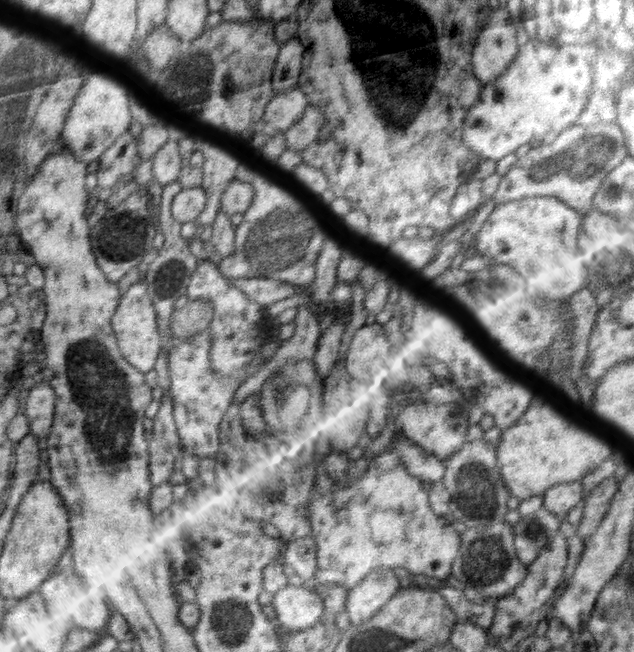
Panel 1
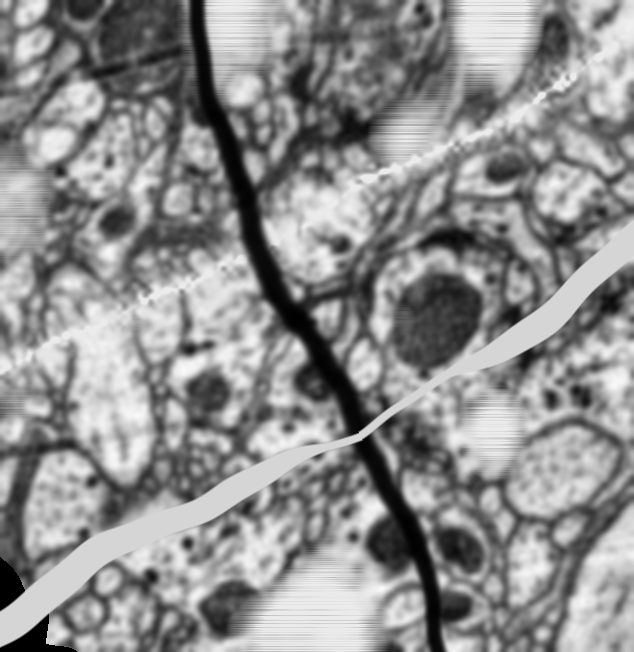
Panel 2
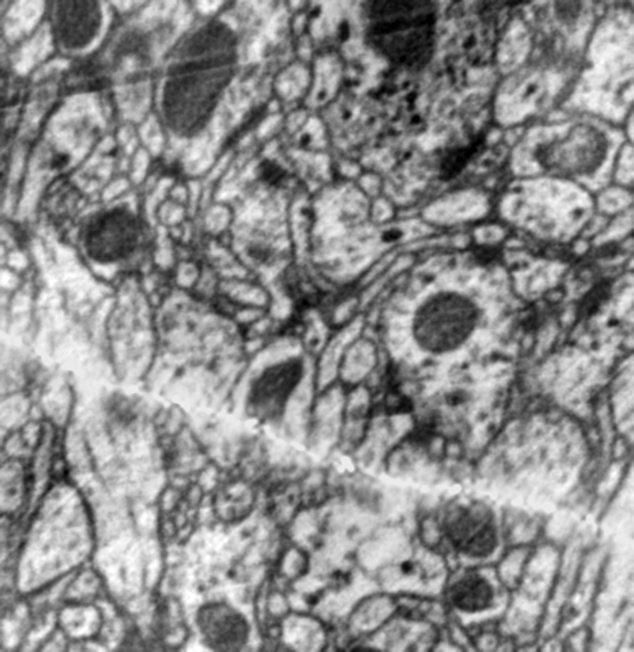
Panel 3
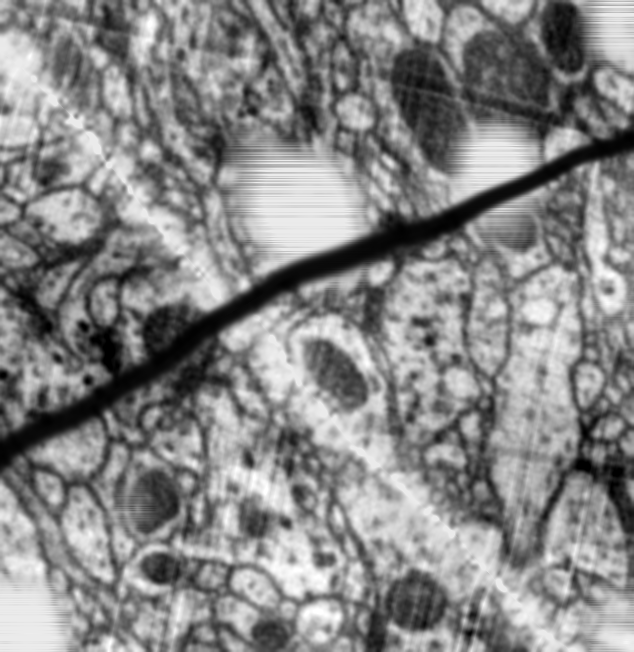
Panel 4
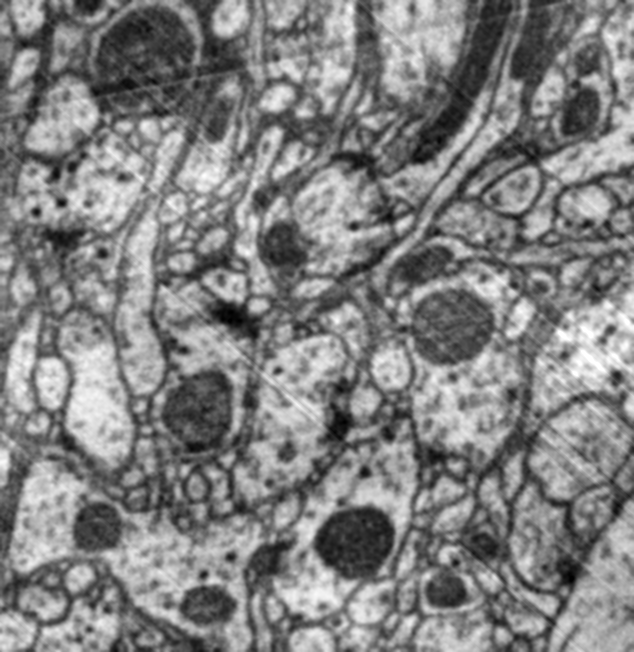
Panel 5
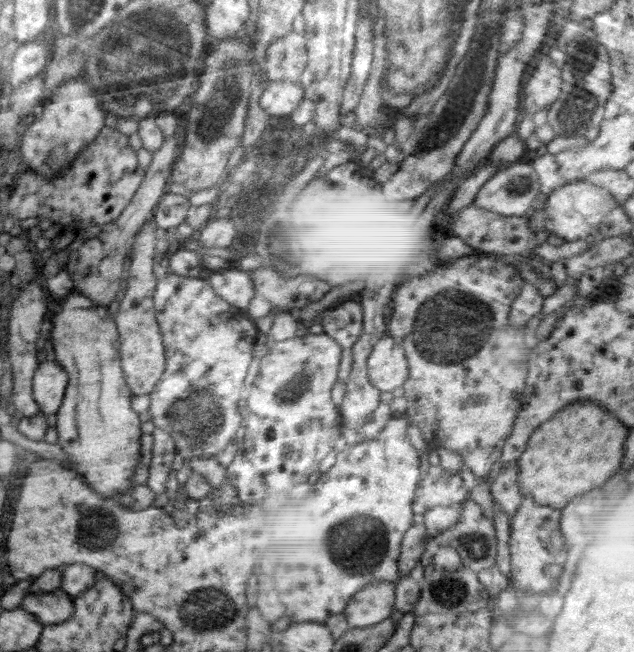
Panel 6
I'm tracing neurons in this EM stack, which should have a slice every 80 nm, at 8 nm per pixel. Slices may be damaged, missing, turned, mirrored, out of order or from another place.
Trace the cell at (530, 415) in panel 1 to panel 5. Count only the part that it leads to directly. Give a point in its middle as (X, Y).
(585, 446)

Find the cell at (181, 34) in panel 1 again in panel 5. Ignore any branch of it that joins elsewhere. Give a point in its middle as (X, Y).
(232, 18)

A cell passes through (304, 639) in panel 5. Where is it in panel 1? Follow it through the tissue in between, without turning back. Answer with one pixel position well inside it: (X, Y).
(299, 609)

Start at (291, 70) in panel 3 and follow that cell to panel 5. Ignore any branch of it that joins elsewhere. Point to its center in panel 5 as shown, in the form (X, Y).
(279, 97)

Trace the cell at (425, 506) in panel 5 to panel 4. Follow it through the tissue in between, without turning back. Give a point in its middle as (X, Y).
(182, 447)

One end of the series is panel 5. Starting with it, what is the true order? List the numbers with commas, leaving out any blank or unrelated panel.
5, 6, 2, 4, 3, 1

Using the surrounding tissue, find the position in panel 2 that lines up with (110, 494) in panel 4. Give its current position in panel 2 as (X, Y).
(499, 536)

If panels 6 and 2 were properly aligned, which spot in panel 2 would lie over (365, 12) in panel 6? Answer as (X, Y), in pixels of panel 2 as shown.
(326, 13)

